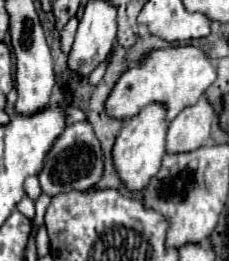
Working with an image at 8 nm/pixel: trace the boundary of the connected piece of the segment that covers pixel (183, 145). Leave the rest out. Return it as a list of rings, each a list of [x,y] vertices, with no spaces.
[[[200,98],[194,106],[184,108],[170,124],[166,134],[166,154],[192,152],[206,144],[212,126],[212,106]]]

